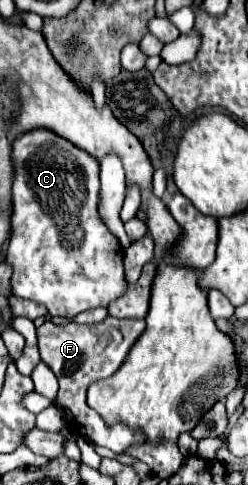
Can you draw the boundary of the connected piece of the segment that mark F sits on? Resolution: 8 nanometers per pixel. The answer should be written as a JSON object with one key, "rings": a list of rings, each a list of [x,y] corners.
{"rings":[[[115,318],[115,336],[109,340],[103,336],[103,332],[99,328],[89,328],[85,324],[75,324],[75,322],[65,322],[65,324],[45,322],[39,330],[41,330],[43,362],[59,378],[57,406],[61,406],[61,410],[65,410],[67,424],[79,432],[85,426],[89,426],[89,418],[83,412],[83,410],[91,410],[85,404],[87,388],[99,378],[113,376],[123,366],[129,350],[139,340],[139,336],[145,332],[145,320],[137,322],[137,320],[117,320]]]}

